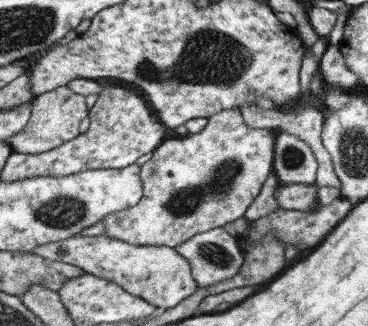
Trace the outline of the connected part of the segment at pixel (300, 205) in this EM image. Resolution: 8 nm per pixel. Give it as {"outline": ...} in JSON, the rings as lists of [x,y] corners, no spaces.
{"outline":[[[286,184],[279,185],[273,192],[274,200],[279,208],[286,210],[309,211],[317,203],[317,186],[314,184]]]}

